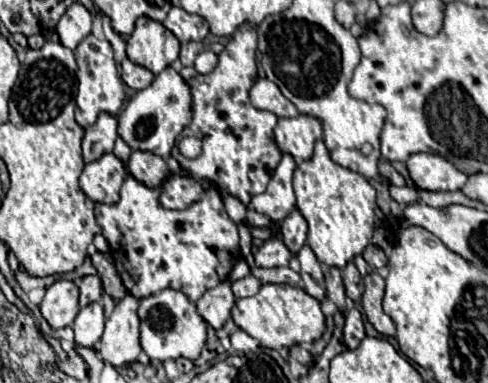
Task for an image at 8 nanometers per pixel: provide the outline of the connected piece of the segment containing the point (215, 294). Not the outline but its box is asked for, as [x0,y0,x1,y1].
[197,280,235,330]

